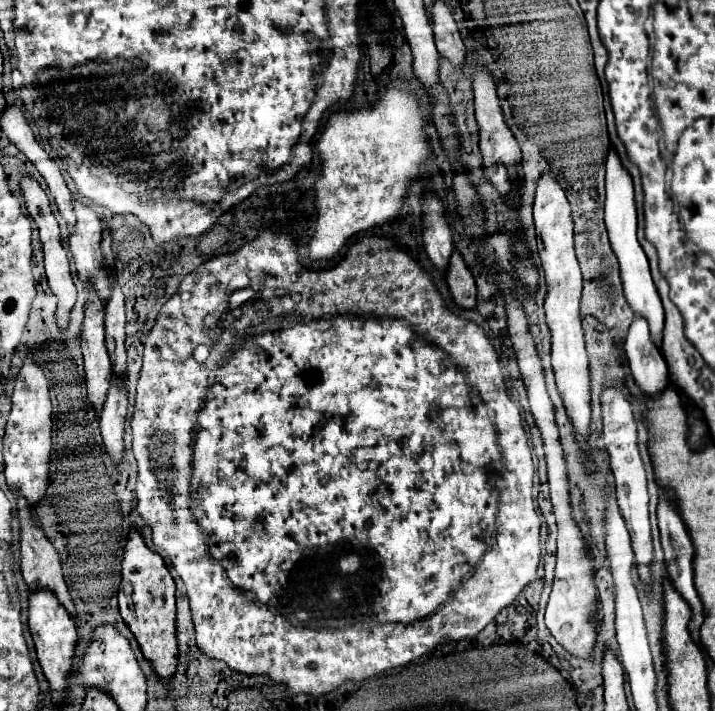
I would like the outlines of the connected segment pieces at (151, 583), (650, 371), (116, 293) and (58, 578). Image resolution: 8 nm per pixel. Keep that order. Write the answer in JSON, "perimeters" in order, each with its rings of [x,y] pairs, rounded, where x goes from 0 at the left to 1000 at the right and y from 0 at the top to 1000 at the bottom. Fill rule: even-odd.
{"perimeters":[[[[182,747],[173,789],[171,789],[171,823],[165,831],[168,865],[185,893],[190,896],[201,924],[213,932],[215,947],[238,958],[249,938],[249,902],[246,902],[246,851],[243,851],[243,814],[232,800],[227,783],[210,775],[193,747]]],[[[890,446],[887,454],[881,457],[873,494],[876,494],[884,533],[892,539],[898,556],[915,561],[931,544],[937,544],[934,513],[923,491],[917,491],[917,485],[909,480],[906,454],[898,446]]],[[[159,398],[157,418],[148,429],[148,488],[154,496],[157,519],[162,530],[176,530],[176,488],[173,488],[173,415],[165,406],[165,398]]],[[[22,696],[25,702],[25,730],[28,730],[28,738],[31,738],[31,758],[28,758],[28,778],[31,778],[31,809],[34,809],[34,817],[39,823],[39,828],[45,831],[56,831],[56,828],[67,828],[78,837],[78,842],[84,845],[84,851],[92,854],[92,859],[98,862],[101,871],[106,871],[106,857],[103,857],[103,848],[98,842],[98,834],[95,834],[95,823],[90,817],[90,809],[87,809],[87,795],[84,795],[84,783],[78,778],[78,772],[73,769],[73,764],[62,755],[62,750],[56,747],[56,741],[50,741],[48,730],[45,730],[45,719],[39,713],[39,707],[34,705],[34,699]]]]}

